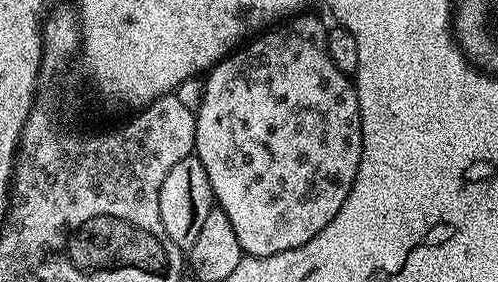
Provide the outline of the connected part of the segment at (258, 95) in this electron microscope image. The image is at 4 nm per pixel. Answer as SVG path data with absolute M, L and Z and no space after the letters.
M296 16L275 28L265 29L259 36L253 37L247 44L241 45L228 57L217 62L211 70L207 71L206 77L203 79L204 91L200 97L200 106L194 111L196 115L194 156L200 161L202 168L206 168L206 176L210 180L215 205L222 212L226 212L226 216L234 228L234 236L238 236L238 244L244 250L245 255L254 258L274 256L278 252L298 248L302 244L306 244L306 240L314 240L314 236L318 236L318 232L322 232L322 228L326 228L326 224L330 224L330 220L334 220L334 216L338 216L338 208L342 208L346 196L350 194L350 188L354 184L354 176L358 172L358 164L362 156L360 109L353 79L347 74L343 74L338 68L338 64L334 64L334 60L330 60L326 48L326 26L323 26L316 18L300 17L304 16Z

